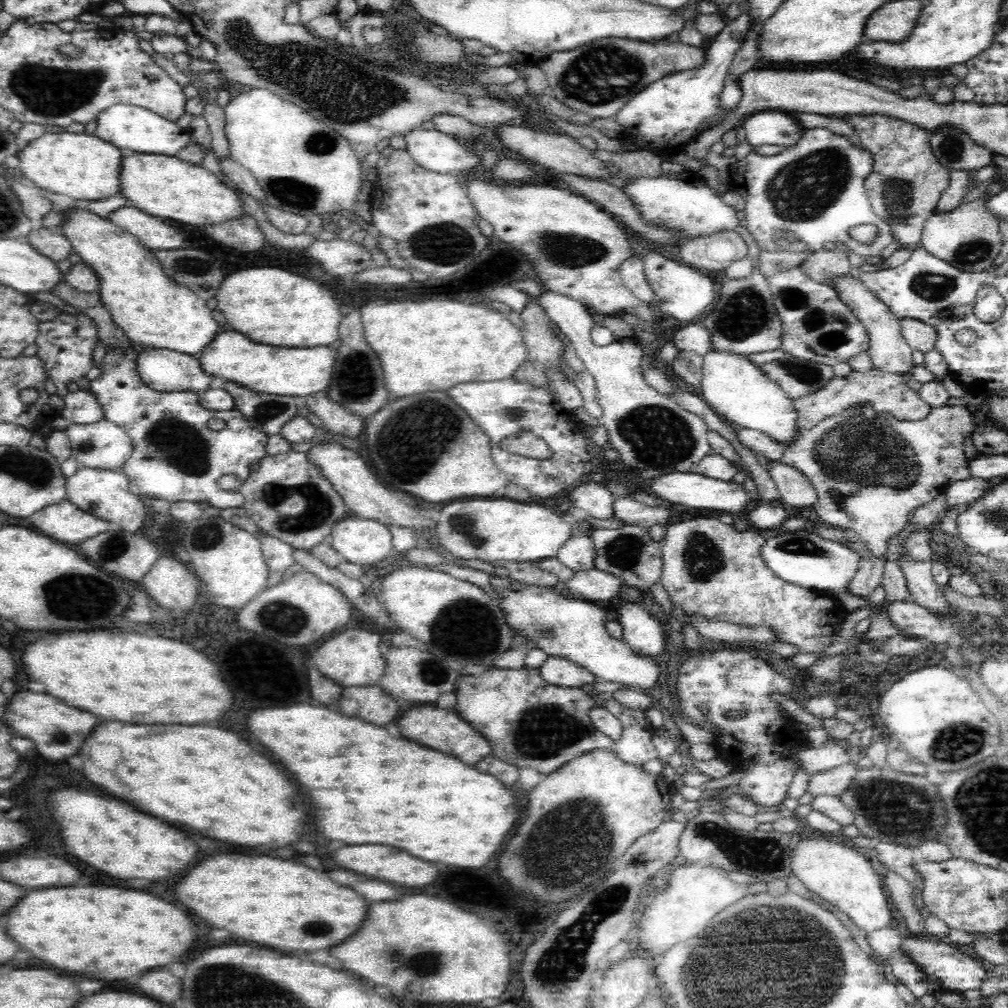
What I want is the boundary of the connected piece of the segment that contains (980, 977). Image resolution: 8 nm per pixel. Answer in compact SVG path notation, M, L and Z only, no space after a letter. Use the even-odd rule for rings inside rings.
M908 938L901 942L899 948L909 959L916 964L920 971L924 972L928 978L936 980L942 984L944 990L950 992L966 992L966 990L978 990L986 978L986 970L980 962L974 958L966 956L962 950L942 942L942 940L922 940L922 938Z

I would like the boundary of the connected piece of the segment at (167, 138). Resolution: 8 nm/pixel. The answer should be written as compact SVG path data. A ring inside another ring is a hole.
M114 104L96 116L97 127L93 134L110 142L114 147L130 148L139 153L175 156L178 151L192 143L188 129L176 125L176 121L152 112L150 109L130 104Z

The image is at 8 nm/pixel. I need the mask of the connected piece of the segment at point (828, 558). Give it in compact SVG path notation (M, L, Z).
M800 529L788 534L775 532L774 537L765 540L759 550L764 564L778 578L790 584L812 589L814 592L822 591L849 591L848 585L858 570L859 556L850 547L840 542L831 542L823 539L813 532Z

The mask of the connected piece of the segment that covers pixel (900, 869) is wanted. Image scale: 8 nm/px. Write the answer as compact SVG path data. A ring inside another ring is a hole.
M878 842L876 854L878 854L878 860L882 860L882 864L888 866L890 871L900 873L904 878L914 883L914 886L918 889L921 879L912 868L913 849L904 844Z

